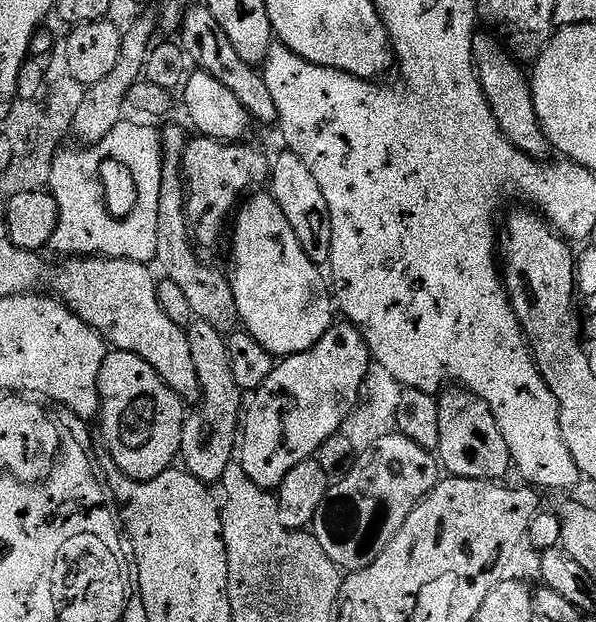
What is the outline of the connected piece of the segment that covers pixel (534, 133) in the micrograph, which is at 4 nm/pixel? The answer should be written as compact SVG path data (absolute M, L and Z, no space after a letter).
M488 30L477 31L472 43L472 53L482 88L490 102L490 108L494 110L494 116L498 118L501 130L508 135L516 147L527 152L529 156L547 157L550 145L538 122L538 114L534 110L532 85L526 72L520 69L523 67L518 63L516 57Z

